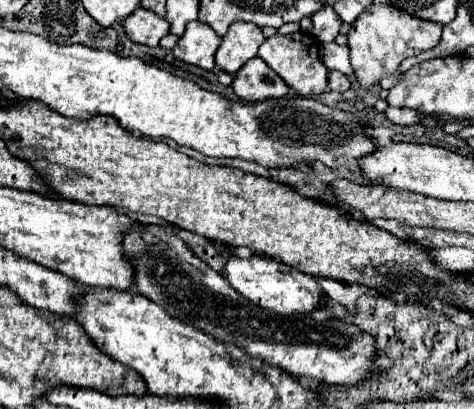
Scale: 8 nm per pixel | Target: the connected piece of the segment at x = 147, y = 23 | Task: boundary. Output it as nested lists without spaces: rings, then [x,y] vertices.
[[[141,6],[123,20],[123,28],[131,42],[145,46],[157,46],[159,40],[169,34],[169,22]]]

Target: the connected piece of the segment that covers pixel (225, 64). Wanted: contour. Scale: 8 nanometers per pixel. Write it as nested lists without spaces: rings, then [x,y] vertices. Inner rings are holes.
[[[233,22],[221,40],[221,46],[215,54],[215,64],[227,74],[235,74],[247,60],[257,56],[257,50],[263,42],[265,36],[257,24]]]

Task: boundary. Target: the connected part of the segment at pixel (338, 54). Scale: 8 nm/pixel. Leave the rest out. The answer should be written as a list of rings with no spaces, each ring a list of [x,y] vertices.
[[[329,42],[329,44],[321,44],[321,56],[323,56],[323,62],[329,70],[339,70],[347,76],[353,74],[353,66],[349,61],[349,48],[347,45],[335,44],[335,42]]]

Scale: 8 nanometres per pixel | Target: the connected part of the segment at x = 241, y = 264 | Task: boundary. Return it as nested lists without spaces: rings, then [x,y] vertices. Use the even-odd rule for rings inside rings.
[[[255,254],[253,258],[245,260],[239,256],[231,256],[225,266],[225,278],[237,292],[241,292],[247,300],[257,304],[263,310],[277,312],[283,316],[291,314],[311,314],[323,306],[323,290],[317,284],[317,278],[305,274],[293,266],[281,264],[273,258]]]

